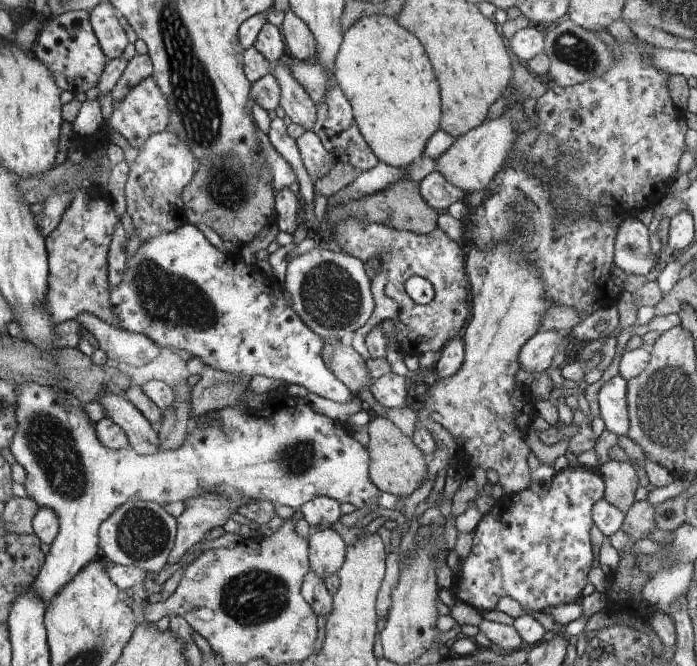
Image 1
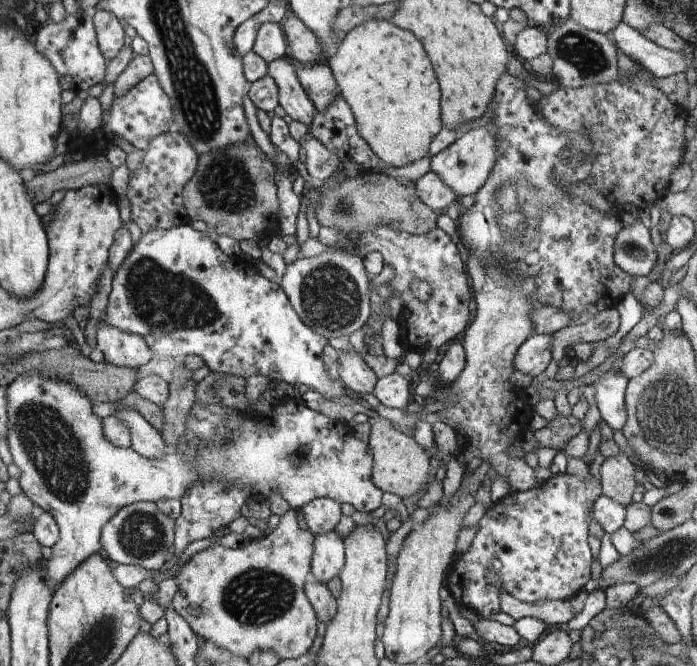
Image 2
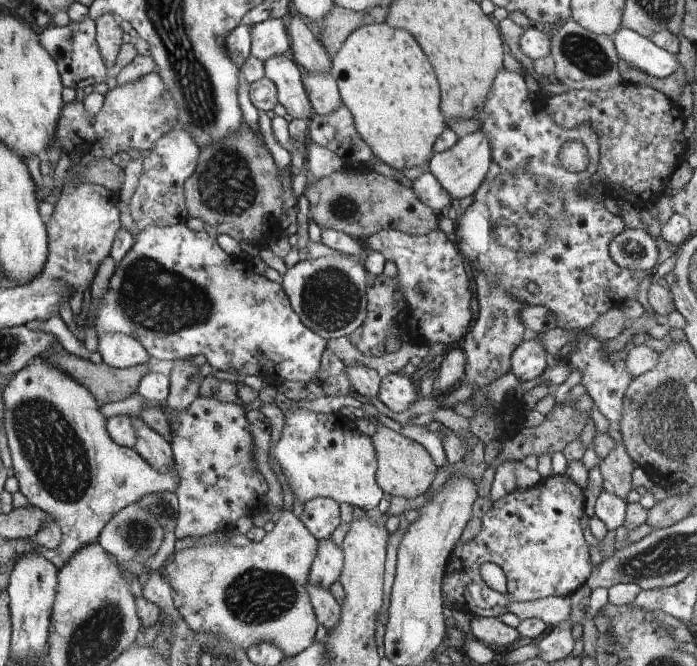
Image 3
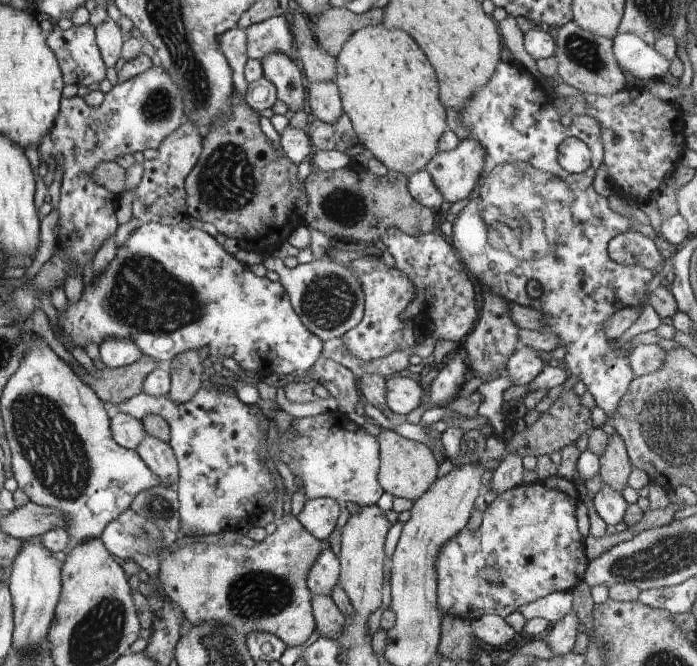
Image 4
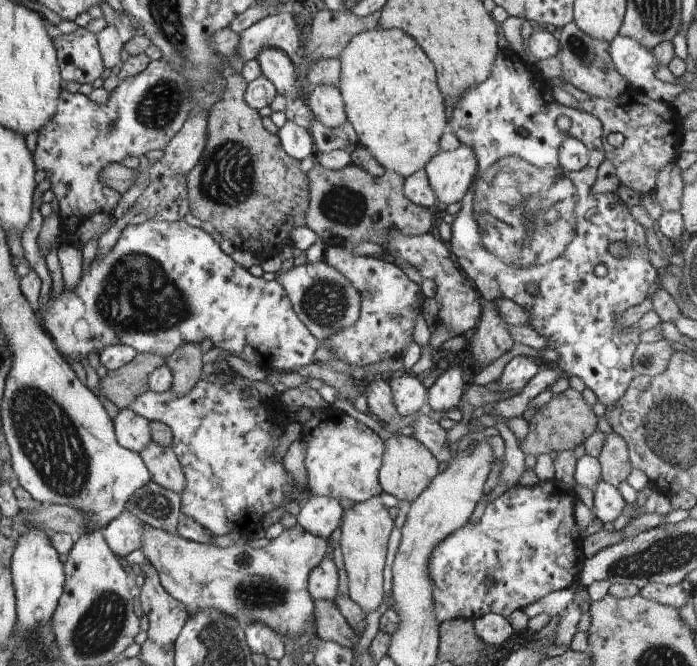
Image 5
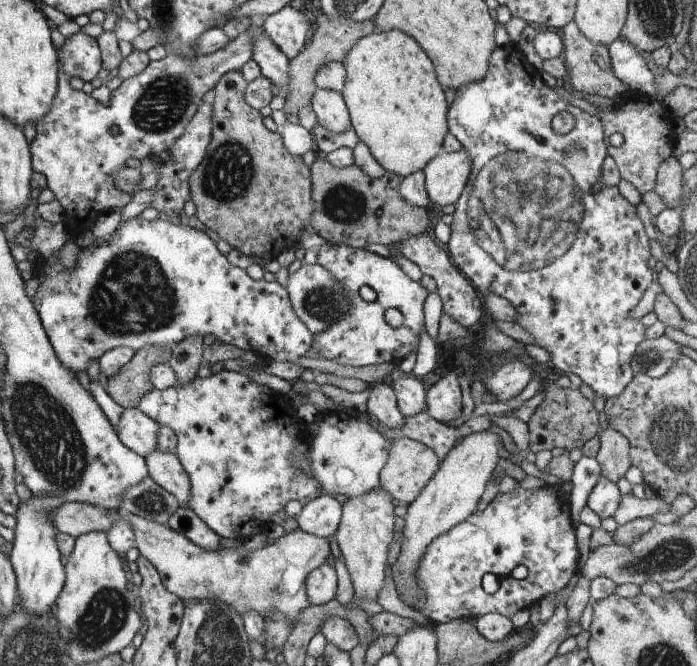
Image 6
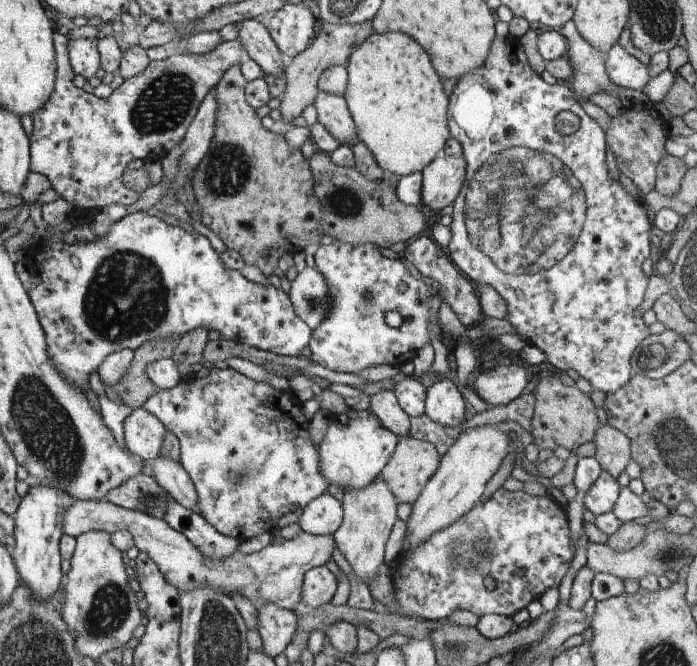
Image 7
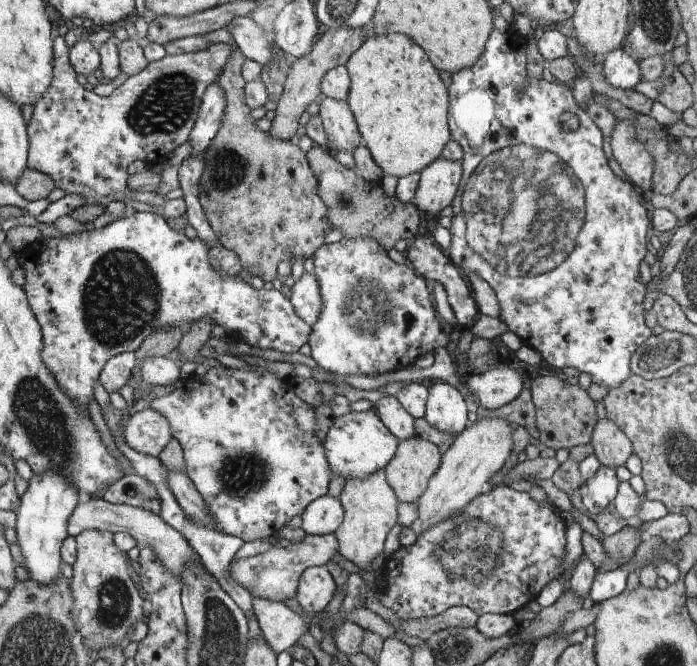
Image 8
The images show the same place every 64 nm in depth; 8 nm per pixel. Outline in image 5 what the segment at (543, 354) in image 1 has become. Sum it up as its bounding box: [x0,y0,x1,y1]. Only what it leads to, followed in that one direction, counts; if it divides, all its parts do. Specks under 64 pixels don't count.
[498,356,540,391]

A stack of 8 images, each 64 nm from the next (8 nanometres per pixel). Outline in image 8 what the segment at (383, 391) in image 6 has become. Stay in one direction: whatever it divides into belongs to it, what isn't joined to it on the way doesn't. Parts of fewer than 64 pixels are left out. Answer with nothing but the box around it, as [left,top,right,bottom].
[374,396,416,442]

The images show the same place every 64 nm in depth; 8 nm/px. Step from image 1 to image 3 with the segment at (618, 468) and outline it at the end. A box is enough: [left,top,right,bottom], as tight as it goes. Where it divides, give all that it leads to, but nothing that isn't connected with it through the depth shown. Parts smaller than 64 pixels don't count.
[599,442,636,503]

